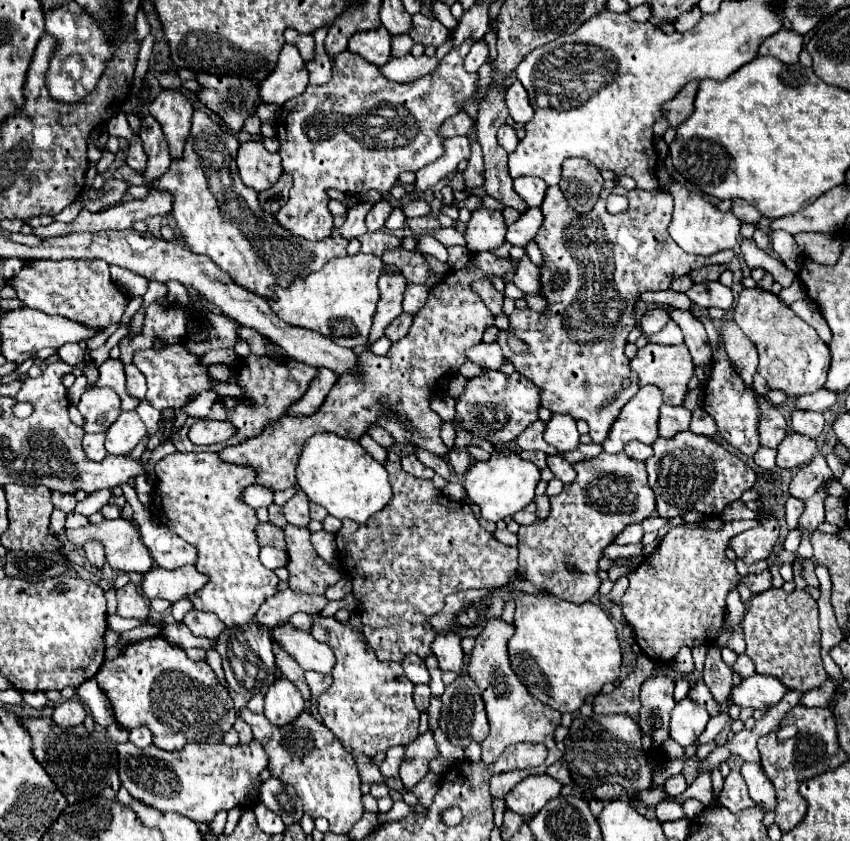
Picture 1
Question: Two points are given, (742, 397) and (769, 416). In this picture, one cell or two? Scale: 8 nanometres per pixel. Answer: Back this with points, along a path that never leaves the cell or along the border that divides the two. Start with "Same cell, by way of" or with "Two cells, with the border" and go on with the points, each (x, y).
Two cells, with the border (755, 393), (758, 408), (760, 409), (760, 415), (757, 421), (757, 431), (758, 442), (760, 443), (761, 447)

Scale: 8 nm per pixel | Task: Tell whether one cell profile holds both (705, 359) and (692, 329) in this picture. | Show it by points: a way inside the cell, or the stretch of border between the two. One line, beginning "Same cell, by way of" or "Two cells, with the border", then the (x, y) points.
Same cell, by way of (696, 354)

